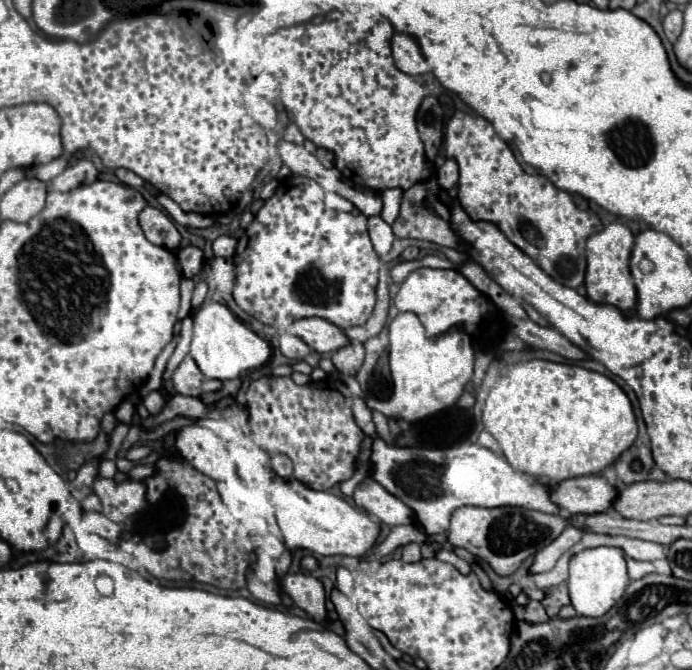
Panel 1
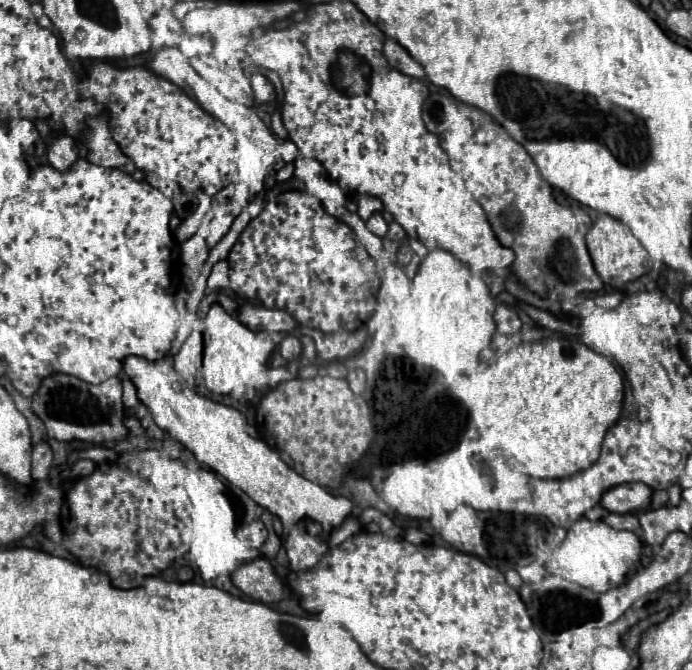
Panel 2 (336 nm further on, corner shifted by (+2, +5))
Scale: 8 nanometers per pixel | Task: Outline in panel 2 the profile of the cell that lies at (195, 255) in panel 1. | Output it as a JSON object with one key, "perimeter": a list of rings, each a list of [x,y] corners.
{"perimeter":[[[227,210],[225,214],[219,214],[219,216],[215,216],[215,218],[211,220],[209,236],[207,236],[207,244],[209,244],[209,248],[213,248],[213,246],[215,246],[215,244],[229,232],[229,226],[231,226],[231,222],[235,220],[235,216],[237,216],[237,212]]]}

